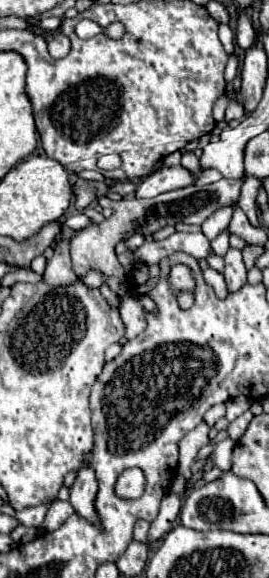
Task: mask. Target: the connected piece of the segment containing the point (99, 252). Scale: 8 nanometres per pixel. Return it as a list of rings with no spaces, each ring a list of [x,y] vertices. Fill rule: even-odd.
[[[245,175],[241,179],[219,179],[211,185],[191,185],[177,191],[169,191],[163,195],[157,195],[153,199],[121,199],[113,203],[113,215],[105,219],[99,225],[89,225],[75,233],[71,243],[71,265],[77,277],[87,275],[89,271],[101,271],[105,275],[123,275],[123,269],[115,269],[115,245],[123,241],[127,235],[141,233],[143,237],[153,235],[155,231],[175,225],[175,223],[189,223],[189,225],[201,225],[211,213],[215,213],[221,207],[233,205],[239,197],[241,185]]]

